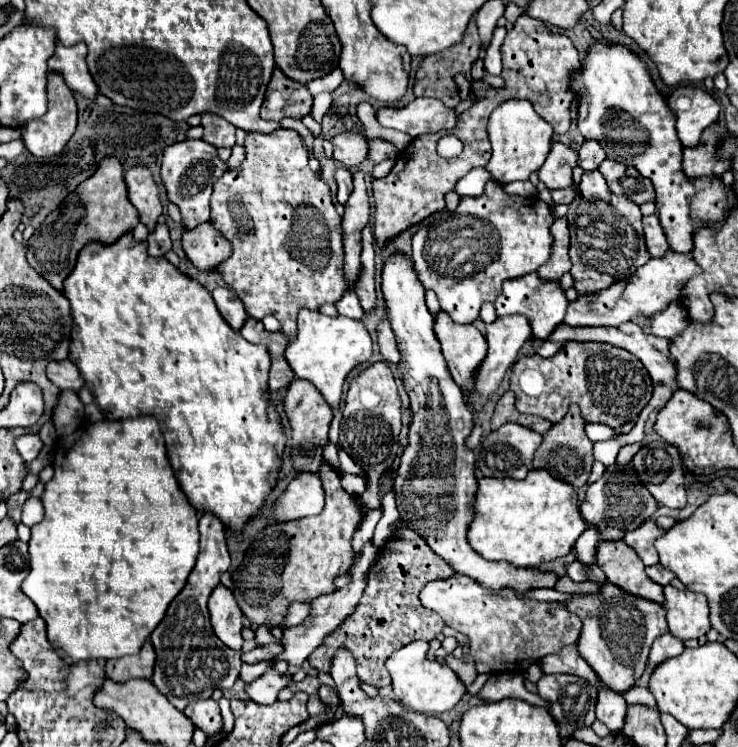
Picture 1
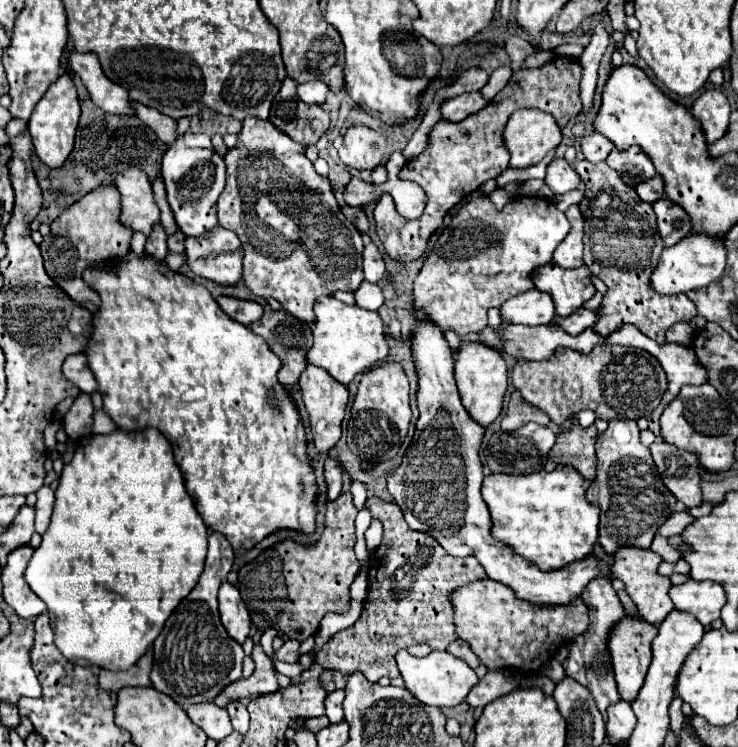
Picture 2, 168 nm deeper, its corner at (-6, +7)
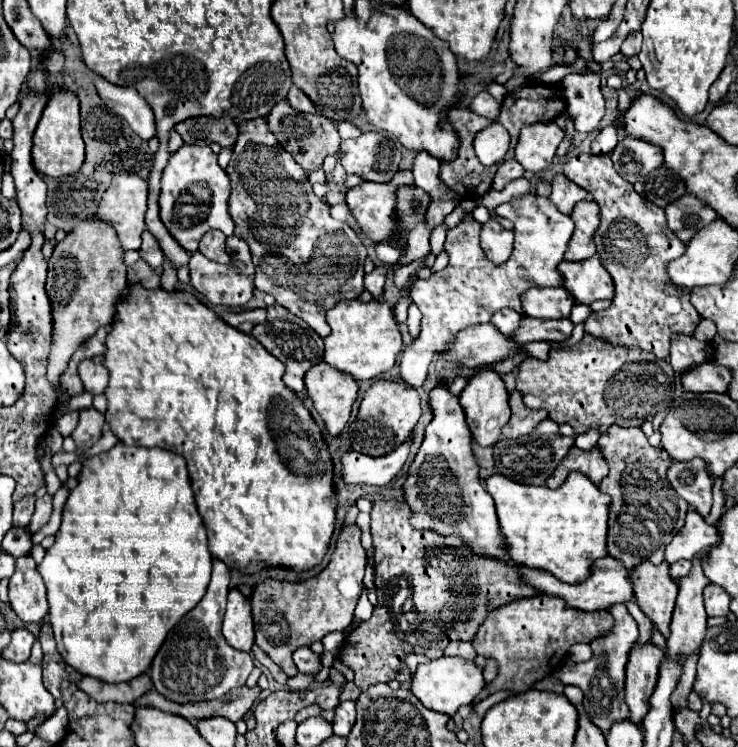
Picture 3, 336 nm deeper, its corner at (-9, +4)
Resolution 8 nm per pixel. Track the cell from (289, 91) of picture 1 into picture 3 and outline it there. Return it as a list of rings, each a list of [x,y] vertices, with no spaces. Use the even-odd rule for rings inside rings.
[[[288,100],[278,102],[272,112],[268,114],[268,128],[272,130],[272,134],[278,138],[278,142],[282,144],[284,150],[288,150],[296,162],[310,174],[316,166],[320,166],[324,162],[324,158],[328,154],[336,154],[338,146],[340,146],[340,136],[338,130],[334,126],[332,120],[324,118],[322,114],[304,114],[304,112],[296,112]]]

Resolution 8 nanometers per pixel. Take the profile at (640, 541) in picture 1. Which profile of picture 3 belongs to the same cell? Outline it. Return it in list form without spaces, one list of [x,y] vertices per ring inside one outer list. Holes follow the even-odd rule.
[[[690,510],[686,514],[684,528],[672,538],[672,542],[666,548],[666,562],[674,564],[678,560],[692,560],[702,550],[714,546],[718,542],[718,532],[714,526],[706,524],[704,518]]]

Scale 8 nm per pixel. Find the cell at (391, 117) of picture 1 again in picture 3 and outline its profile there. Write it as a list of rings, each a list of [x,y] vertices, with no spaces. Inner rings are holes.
[[[478,92],[476,96],[472,96],[472,102],[468,106],[474,114],[480,114],[480,116],[486,116],[490,120],[494,120],[500,112],[500,104],[488,94],[488,92]]]

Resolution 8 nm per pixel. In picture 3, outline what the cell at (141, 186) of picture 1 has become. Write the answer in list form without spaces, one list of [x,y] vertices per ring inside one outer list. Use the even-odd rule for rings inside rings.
[[[116,174],[104,192],[96,216],[114,222],[124,250],[138,250],[140,236],[146,230],[146,180],[138,174]]]

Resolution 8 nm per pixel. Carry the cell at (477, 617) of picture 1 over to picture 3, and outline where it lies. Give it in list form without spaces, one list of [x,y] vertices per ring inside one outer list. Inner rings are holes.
[[[546,594],[512,600],[488,612],[486,620],[480,624],[480,630],[472,638],[472,646],[484,658],[496,660],[498,676],[492,682],[492,688],[488,688],[488,692],[480,692],[476,702],[504,688],[514,692],[528,690],[536,680],[542,680],[558,668],[572,644],[594,640],[602,632],[610,630],[612,622],[614,620],[606,610],[586,612],[568,608],[560,598]]]

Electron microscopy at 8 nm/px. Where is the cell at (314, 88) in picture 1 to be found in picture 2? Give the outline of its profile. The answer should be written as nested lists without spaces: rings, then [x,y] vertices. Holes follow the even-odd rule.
[[[319,81],[297,85],[297,91],[299,91],[299,99],[303,103],[311,103],[311,105],[325,103],[325,97],[329,93],[329,89],[325,87],[325,83],[319,83]]]

